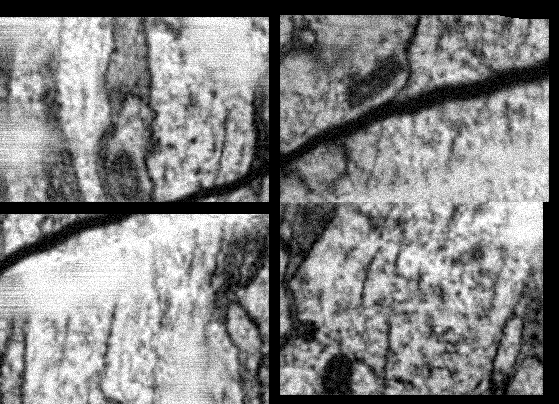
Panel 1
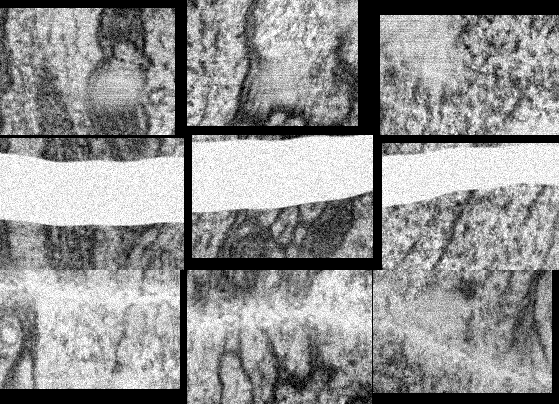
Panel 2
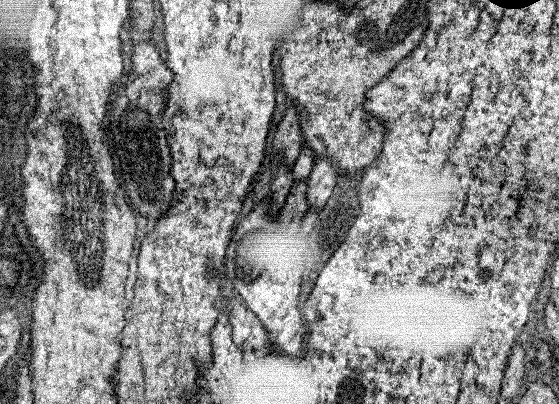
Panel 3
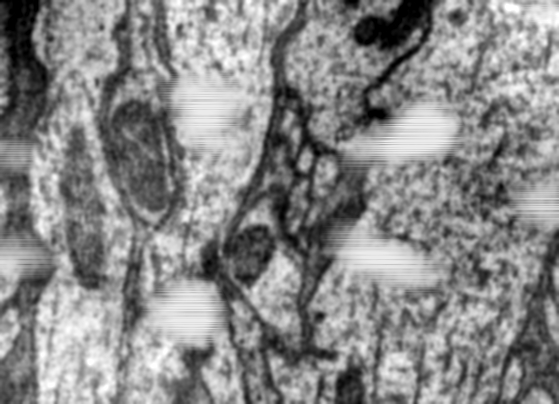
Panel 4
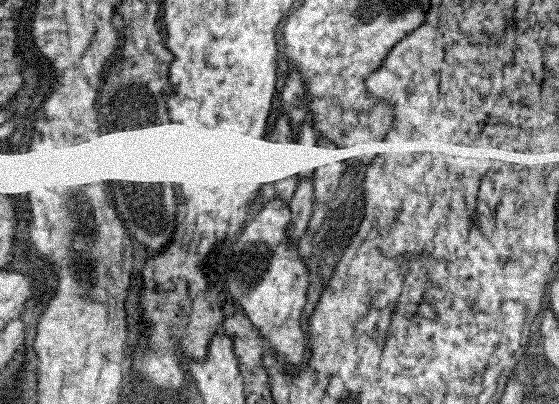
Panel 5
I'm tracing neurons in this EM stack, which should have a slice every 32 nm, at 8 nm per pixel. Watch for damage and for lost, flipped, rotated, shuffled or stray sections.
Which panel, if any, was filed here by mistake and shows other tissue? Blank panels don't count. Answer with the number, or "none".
none

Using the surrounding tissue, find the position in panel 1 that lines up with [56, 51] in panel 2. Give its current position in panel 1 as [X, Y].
[62, 103]

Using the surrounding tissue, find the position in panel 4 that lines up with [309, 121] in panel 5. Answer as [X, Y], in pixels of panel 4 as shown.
[309, 133]

